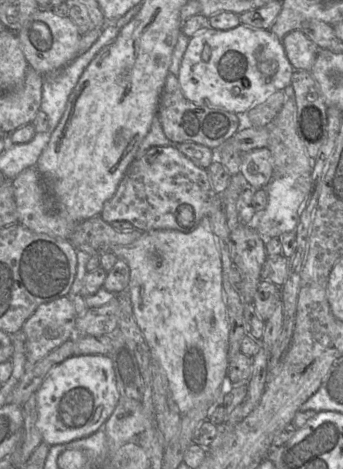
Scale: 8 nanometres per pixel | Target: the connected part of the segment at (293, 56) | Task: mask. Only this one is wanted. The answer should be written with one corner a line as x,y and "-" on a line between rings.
293,30
282,39
285,54
294,70
309,71
319,48
301,30

